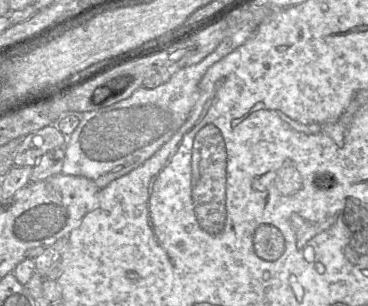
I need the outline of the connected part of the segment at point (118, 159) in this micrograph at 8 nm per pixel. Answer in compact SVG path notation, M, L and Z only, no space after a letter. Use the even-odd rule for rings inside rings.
M241 28L233 31L224 37L214 51L199 63L182 69L172 70L172 75L167 82L152 89L140 87L124 100L99 110L82 113L78 126L67 137L65 158L61 173L86 177L94 181L102 189L111 181L141 165L167 143L183 126L197 101L199 83L206 71L212 65L242 46L253 35L254 31L255 28Z

